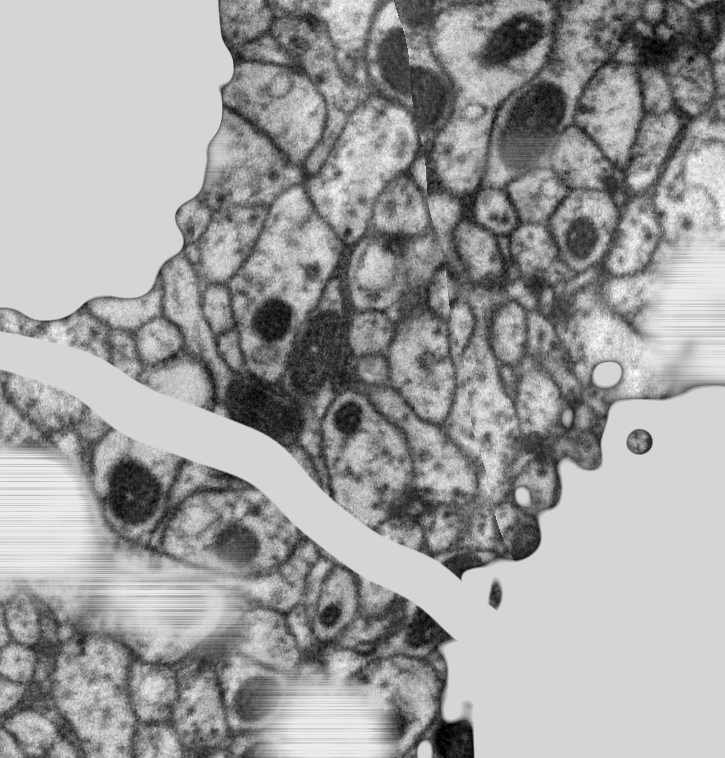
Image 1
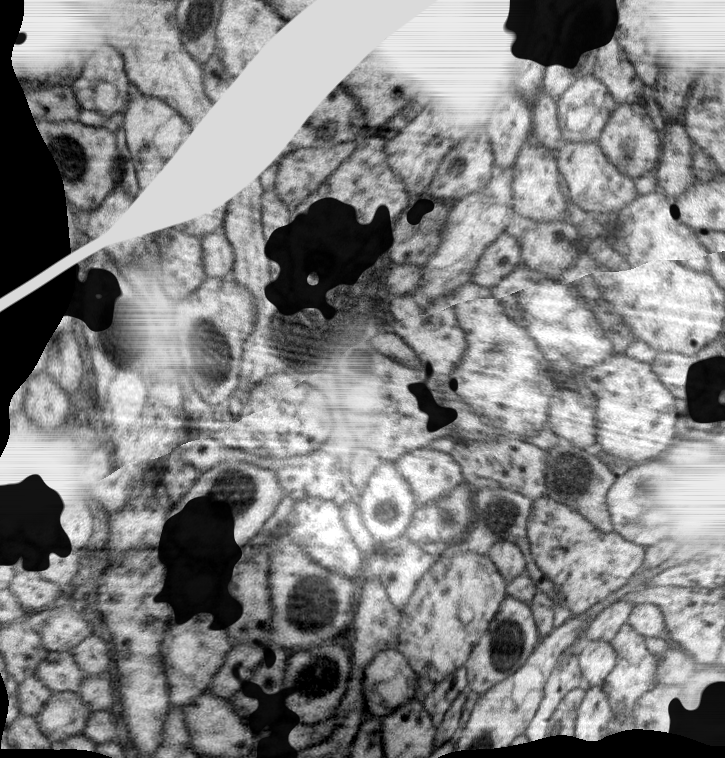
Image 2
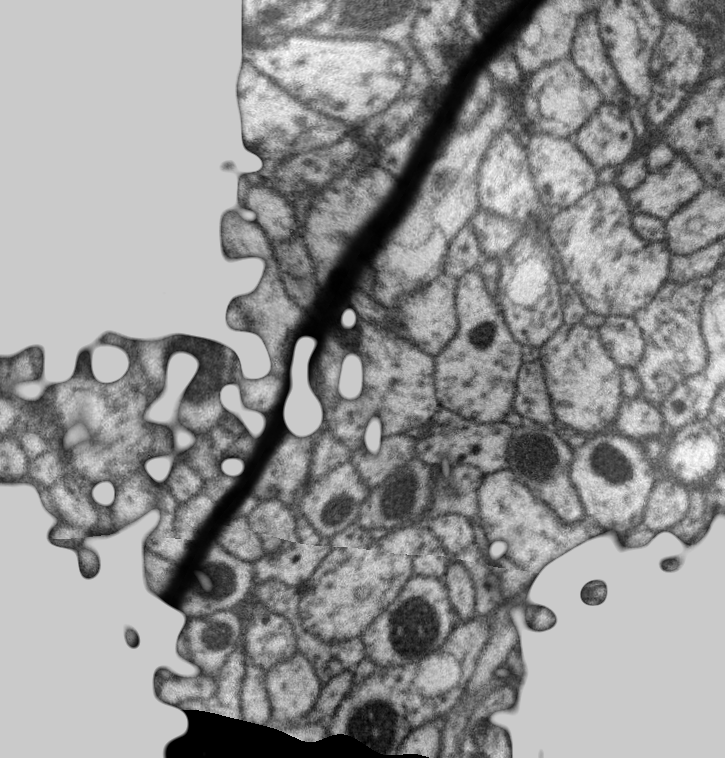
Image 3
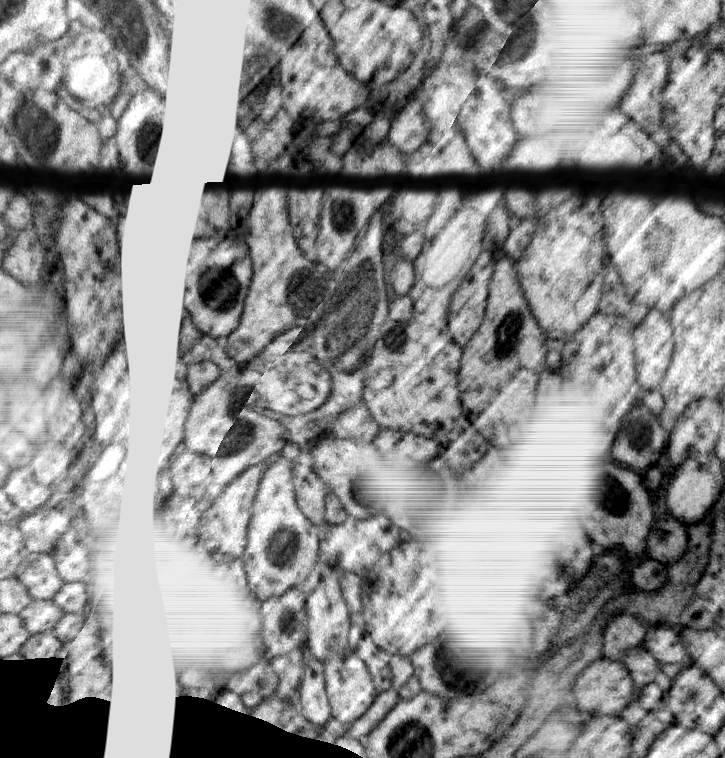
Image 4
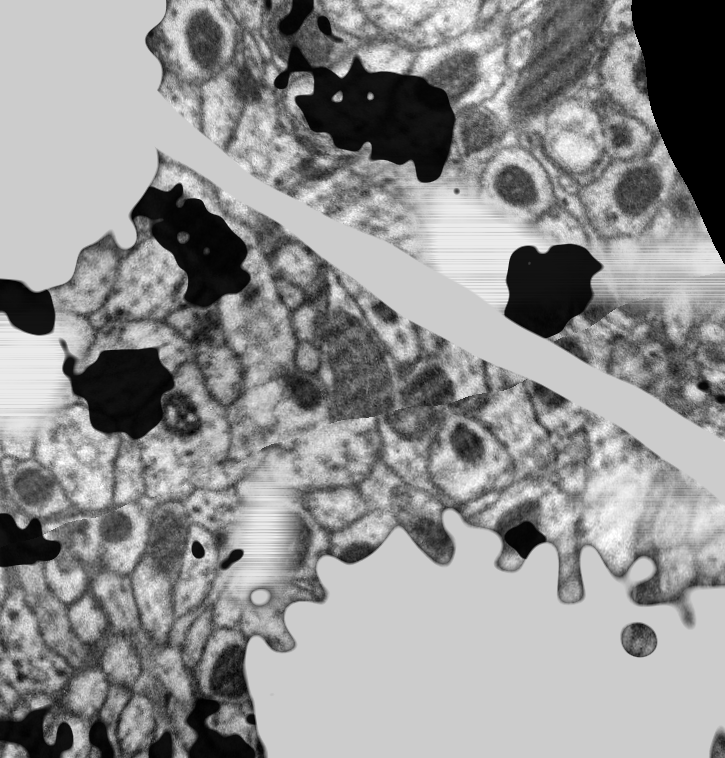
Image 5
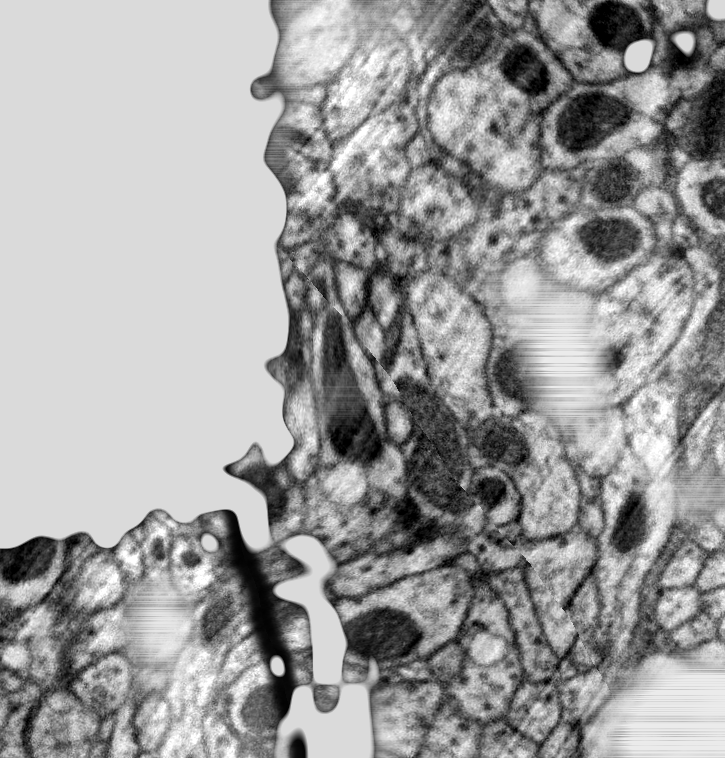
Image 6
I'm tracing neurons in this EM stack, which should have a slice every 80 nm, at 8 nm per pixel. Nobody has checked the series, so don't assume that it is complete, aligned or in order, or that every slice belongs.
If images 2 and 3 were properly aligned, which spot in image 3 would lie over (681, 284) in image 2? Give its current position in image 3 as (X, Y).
(629, 255)

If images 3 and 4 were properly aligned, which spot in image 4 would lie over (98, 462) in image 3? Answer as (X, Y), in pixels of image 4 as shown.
(94, 359)

